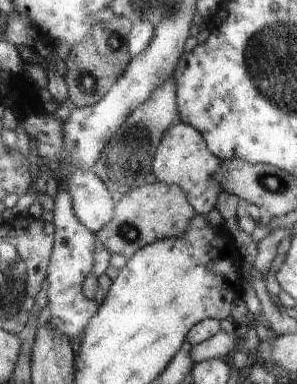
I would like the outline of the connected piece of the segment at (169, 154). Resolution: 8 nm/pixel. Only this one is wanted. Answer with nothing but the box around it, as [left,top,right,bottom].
[154,121,219,215]

